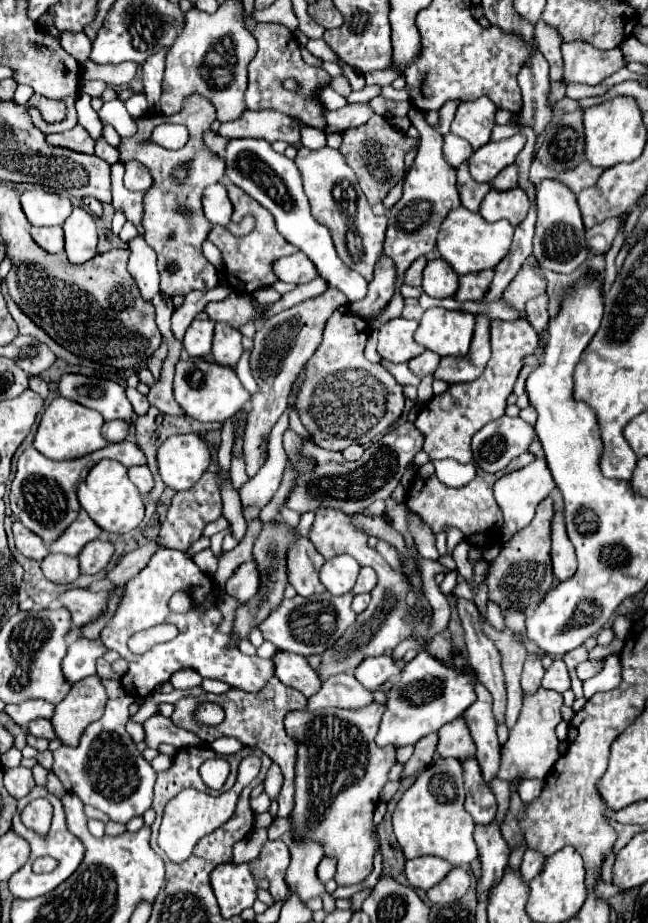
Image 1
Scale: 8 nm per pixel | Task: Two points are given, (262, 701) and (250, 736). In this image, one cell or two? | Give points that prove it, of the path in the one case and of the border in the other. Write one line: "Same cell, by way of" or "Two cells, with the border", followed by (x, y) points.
Same cell, by way of (257, 719)

